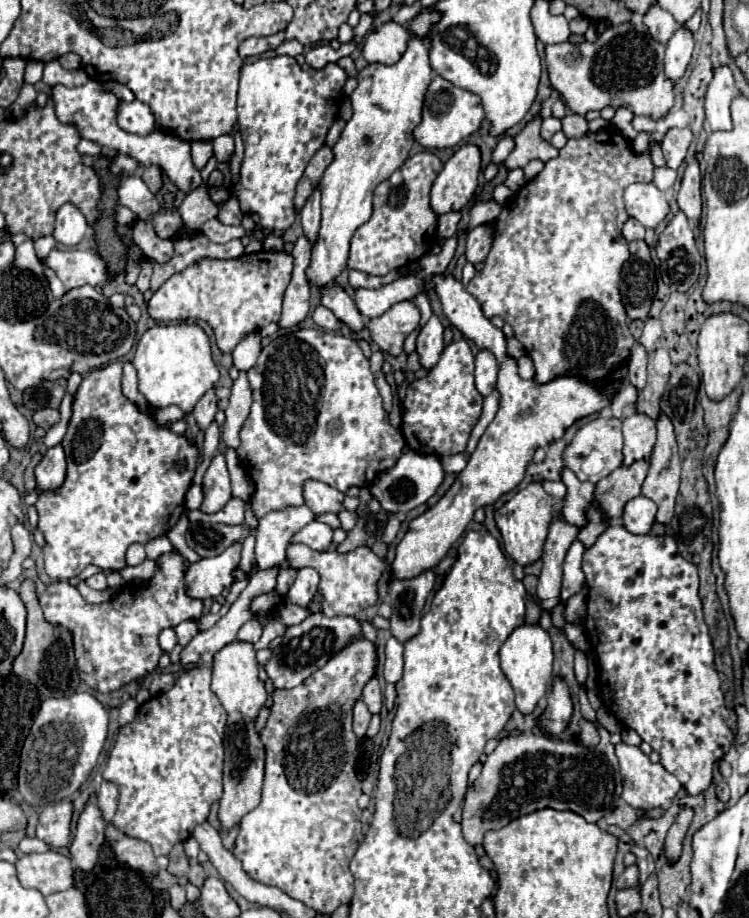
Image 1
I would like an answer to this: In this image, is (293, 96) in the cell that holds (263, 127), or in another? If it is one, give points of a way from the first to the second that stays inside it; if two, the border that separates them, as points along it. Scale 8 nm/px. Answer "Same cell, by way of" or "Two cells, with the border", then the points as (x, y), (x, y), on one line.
Same cell, by way of (285, 111)

